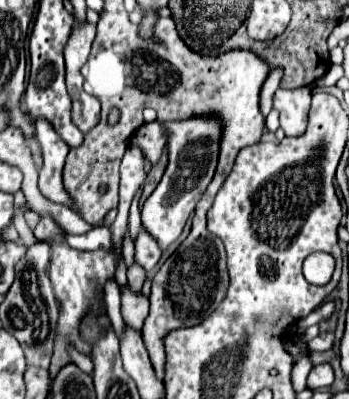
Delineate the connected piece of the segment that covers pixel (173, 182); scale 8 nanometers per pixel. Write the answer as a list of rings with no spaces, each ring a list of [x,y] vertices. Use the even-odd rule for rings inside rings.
[[[193,115],[187,119],[161,121],[167,135],[169,163],[157,185],[141,209],[143,227],[155,235],[163,249],[167,249],[183,231],[189,215],[195,211],[197,201],[211,183],[219,159],[221,119],[217,115]]]

